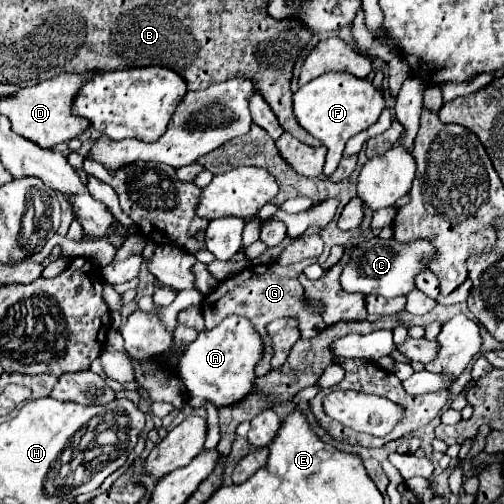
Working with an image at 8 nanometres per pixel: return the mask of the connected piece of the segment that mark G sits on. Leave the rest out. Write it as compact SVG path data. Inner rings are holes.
M306 259L294 265L276 265L276 263L262 263L262 265L250 265L246 267L242 273L222 281L214 291L210 291L204 301L202 301L202 313L206 319L206 329L214 329L226 315L238 314L242 315L256 325L256 330L264 341L264 355L255 367L257 377L261 377L270 373L271 357L273 350L271 339L267 335L266 327L270 321L278 319L278 317L296 317L298 319L303 339L312 339L316 337L322 329L324 329L324 321L318 313L314 313L306 301L304 301L304 289L298 281L298 275L302 273L304 267L318 263L318 259ZM250 313L250 315L248 315ZM305 328L305 331L304 331Z

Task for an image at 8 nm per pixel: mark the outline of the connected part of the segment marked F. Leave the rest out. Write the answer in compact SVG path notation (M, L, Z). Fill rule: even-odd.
M324 73L316 77L314 81L302 85L294 95L294 115L296 121L316 139L320 139L328 153L326 153L326 165L324 175L332 175L342 159L344 145L350 137L356 133L368 129L372 123L378 121L382 109L384 109L384 95L382 91L374 89L368 79L350 77L346 73Z

